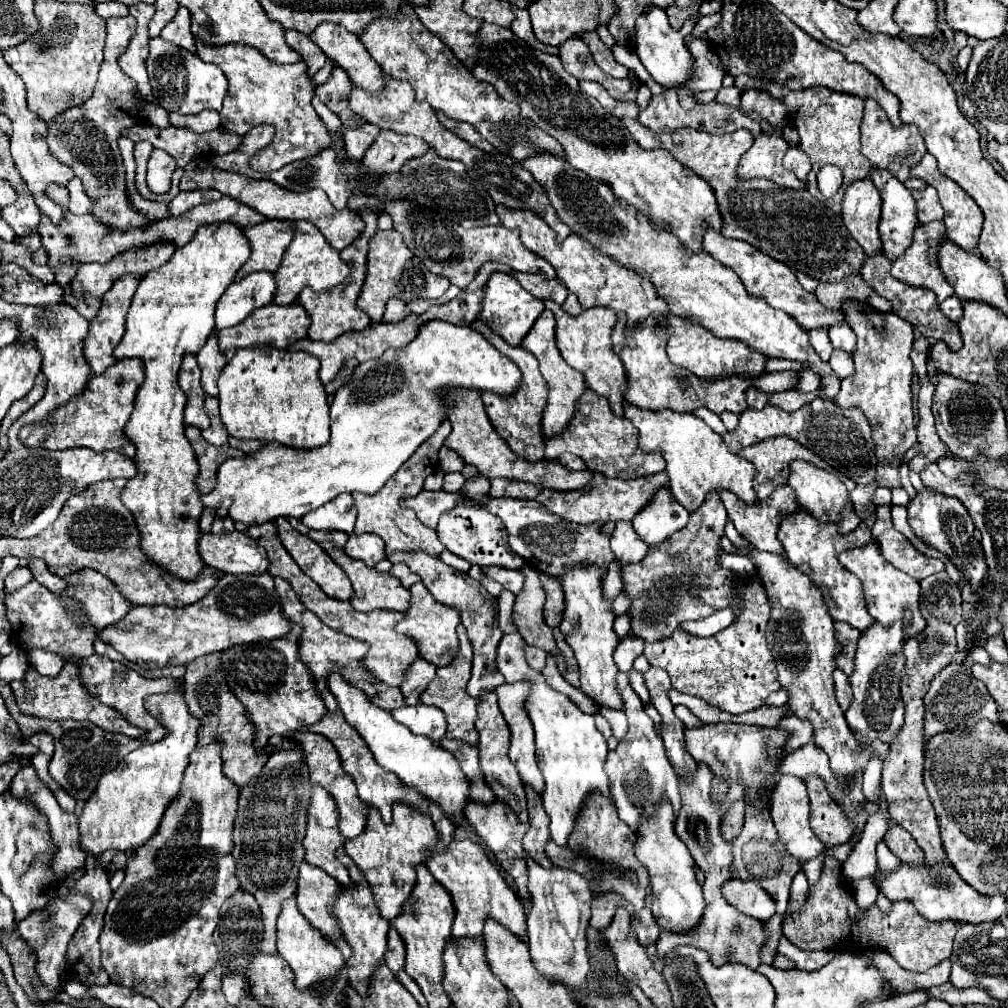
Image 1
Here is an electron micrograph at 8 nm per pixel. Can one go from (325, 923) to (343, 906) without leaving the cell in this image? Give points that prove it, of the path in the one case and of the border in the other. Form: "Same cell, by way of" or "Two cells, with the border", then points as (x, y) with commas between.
Two cells, with the border (343, 887), (329, 909), (331, 914), (334, 914), (338, 920), (341, 934), (353, 951), (351, 958), (346, 961)

